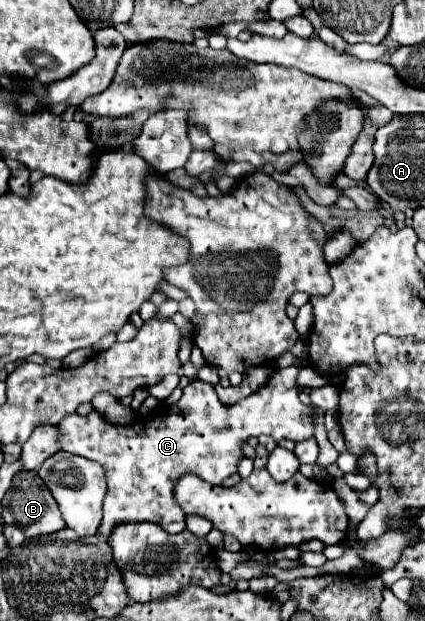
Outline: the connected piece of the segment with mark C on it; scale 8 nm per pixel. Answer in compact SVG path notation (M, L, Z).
M298 367L276 369L264 387L240 399L234 405L222 405L214 387L196 379L176 403L164 405L156 417L136 419L128 425L114 425L96 411L88 417L70 415L58 423L60 451L82 455L96 461L106 471L108 491L104 499L104 517L100 533L108 537L120 523L156 523L168 533L186 529L186 517L172 497L178 477L192 471L208 483L220 485L226 477L238 473L238 461L244 457L242 443L250 437L270 435L274 441L304 441L314 435L314 427L306 421L306 405L298 399L296 377Z

